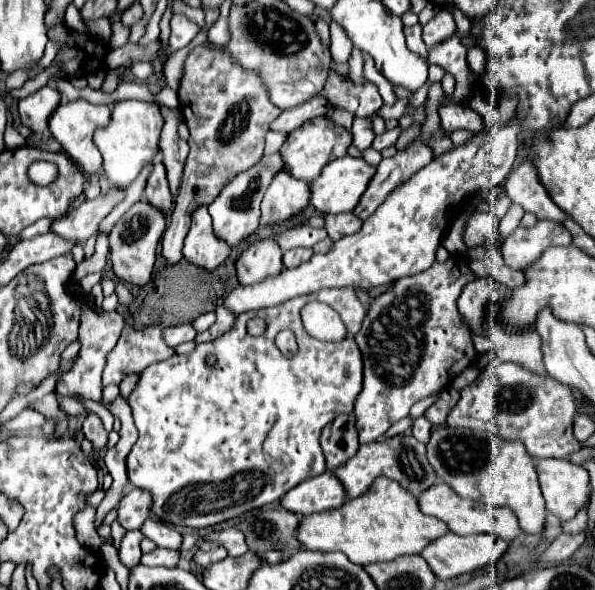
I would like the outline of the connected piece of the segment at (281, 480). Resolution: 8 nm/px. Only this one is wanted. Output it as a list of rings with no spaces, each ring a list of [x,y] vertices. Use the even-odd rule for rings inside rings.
[[[351,287],[321,289],[275,307],[241,313],[235,327],[223,337],[197,345],[189,355],[173,355],[171,359],[147,367],[135,391],[129,395],[139,439],[127,455],[127,475],[129,483],[151,493],[153,513],[173,525],[209,527],[249,509],[273,503],[299,481],[321,475],[325,471],[325,457],[319,451],[321,429],[335,415],[351,413],[355,397],[361,391],[363,363],[353,335],[359,331],[363,315],[365,307]],[[309,301],[327,303],[341,315],[347,327],[347,337],[343,341],[325,343],[307,335],[299,319],[299,309]],[[251,317],[263,317],[267,321],[269,327],[265,335],[249,337],[245,323]],[[283,329],[291,329],[297,337],[299,355],[293,359],[285,359],[273,343],[275,335]],[[209,355],[215,357],[215,365],[207,365]]]

